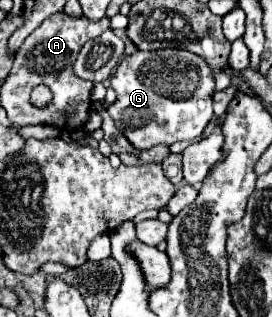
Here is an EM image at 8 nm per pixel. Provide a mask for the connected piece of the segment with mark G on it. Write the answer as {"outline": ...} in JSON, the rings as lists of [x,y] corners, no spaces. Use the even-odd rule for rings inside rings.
{"outline":[[[157,49],[157,51],[137,51],[129,57],[123,57],[117,65],[117,71],[111,75],[111,87],[117,93],[117,101],[107,107],[115,125],[125,133],[125,137],[137,149],[149,149],[157,143],[175,143],[181,139],[195,139],[203,133],[207,123],[213,119],[213,89],[215,79],[205,63],[195,53],[183,49]]]}

